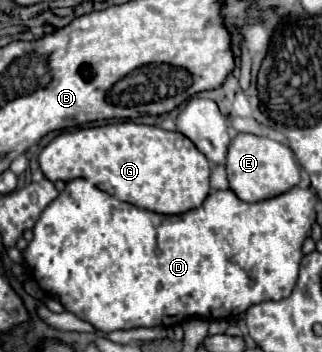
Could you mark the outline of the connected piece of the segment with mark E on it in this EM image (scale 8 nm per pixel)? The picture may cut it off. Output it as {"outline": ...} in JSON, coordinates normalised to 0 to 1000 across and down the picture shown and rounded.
{"outline":[[[739,381],[720,398],[702,443],[702,489],[714,540],[758,574],[801,574],[876,551],[932,517],[932,477],[907,426],[857,398],[789,381]]]}

